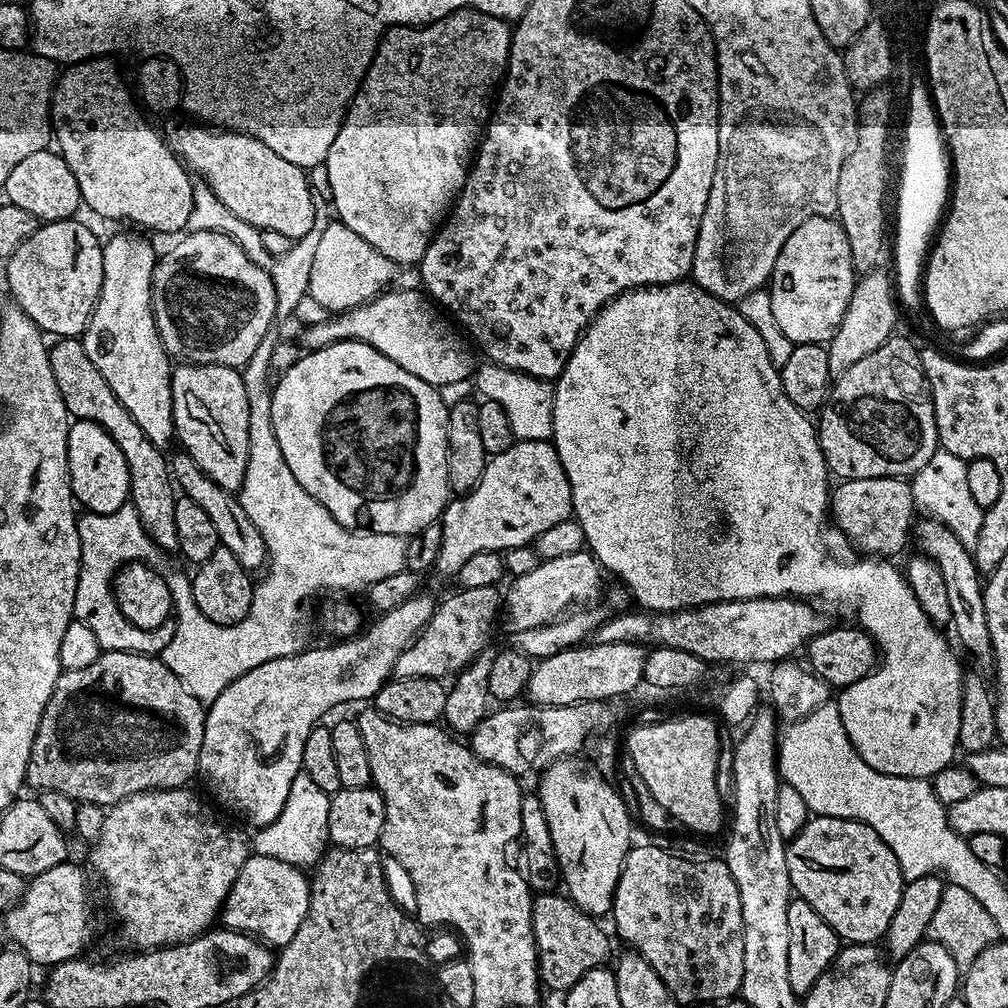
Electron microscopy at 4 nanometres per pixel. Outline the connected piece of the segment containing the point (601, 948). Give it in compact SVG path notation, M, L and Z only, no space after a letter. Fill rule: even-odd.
M541 892L532 901L532 929L536 943L536 961L540 967L540 982L545 989L553 988L559 994L567 993L583 976L595 968L603 968L608 961L608 936L595 924L575 899L556 892Z

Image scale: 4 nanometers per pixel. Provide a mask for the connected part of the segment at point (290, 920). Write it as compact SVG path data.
M252 854L242 870L238 870L238 878L234 878L234 886L224 899L222 924L236 932L247 932L269 946L283 946L298 934L311 897L310 880L303 867Z

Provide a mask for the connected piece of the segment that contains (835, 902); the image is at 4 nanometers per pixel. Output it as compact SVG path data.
M813 815L791 837L784 853L793 893L806 901L835 930L841 941L848 944L876 944L879 936L880 939L887 937L890 918L894 918L894 910L898 910L898 898L902 898L906 881L898 866L898 858L894 858L894 850L890 850L890 846L878 838L873 828L861 820Z

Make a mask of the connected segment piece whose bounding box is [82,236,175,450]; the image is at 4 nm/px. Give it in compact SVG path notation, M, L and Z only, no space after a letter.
M112 236L103 245L102 258L102 290L100 301L92 311L88 327L82 333L84 349L94 362L98 374L106 378L110 390L130 410L130 418L142 426L142 434L154 442L161 450L167 449L167 444L174 440L175 422L172 420L171 378L173 365L170 363L168 349L160 341L160 332L156 329L156 316L152 313L152 275L156 269L158 252L152 249L152 244L144 236Z

